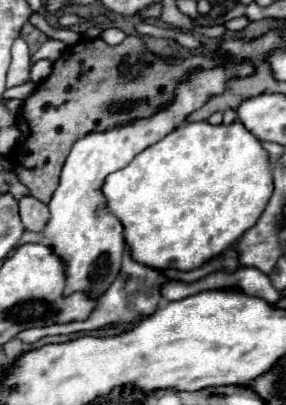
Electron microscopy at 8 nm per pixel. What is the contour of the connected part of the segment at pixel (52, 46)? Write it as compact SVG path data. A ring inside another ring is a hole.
M48 39L32 56L30 67L38 60L47 58L47 55L49 55L49 60L54 63L57 61L57 59L59 59L59 57L61 57L65 49L66 46L63 42L59 40Z

